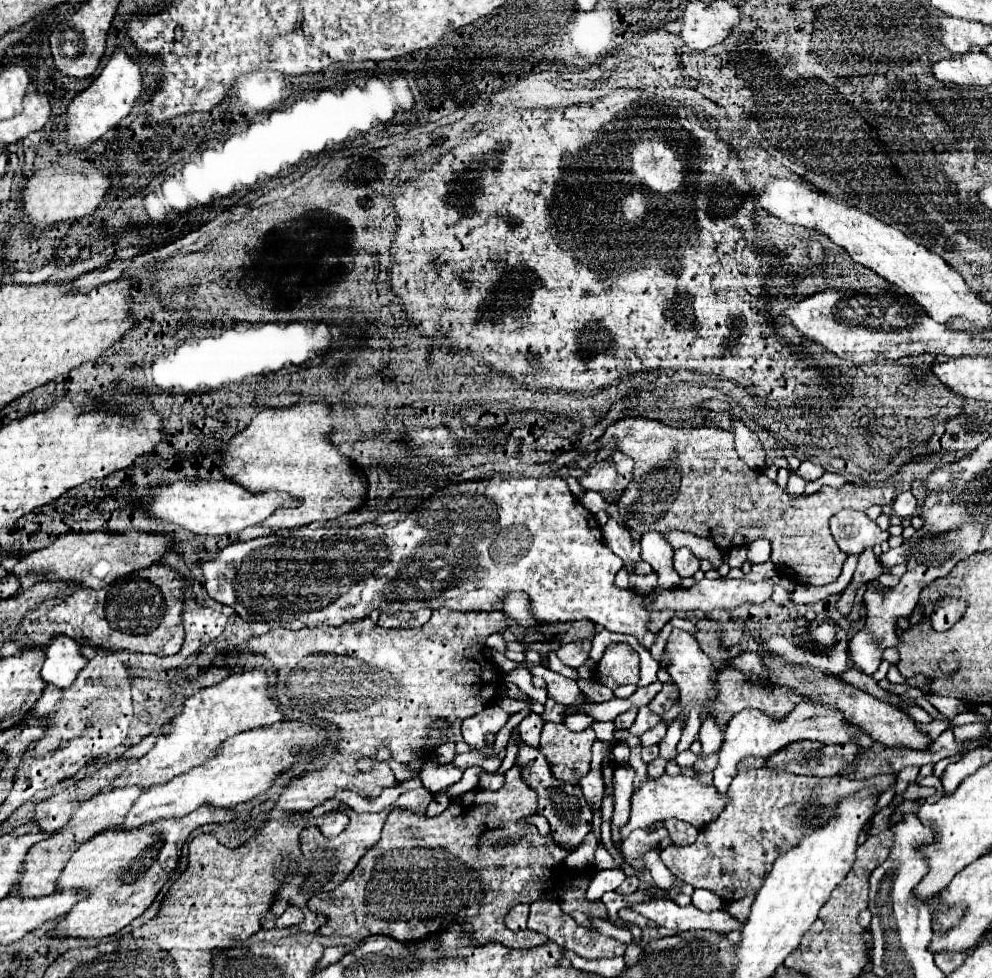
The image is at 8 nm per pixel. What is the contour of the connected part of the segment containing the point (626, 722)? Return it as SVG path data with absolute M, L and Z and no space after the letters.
M629 708L627 712L623 712L619 714L614 720L616 729L628 729L628 726L631 726L633 722L635 722L635 718L637 716L638 709L637 708Z

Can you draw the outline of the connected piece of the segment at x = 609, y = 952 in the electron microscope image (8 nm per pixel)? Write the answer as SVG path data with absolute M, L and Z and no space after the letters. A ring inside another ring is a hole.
M539 900L535 904L531 904L531 912L529 912L529 922L527 928L545 934L549 940L553 940L555 944L559 944L561 948L573 950L575 954L595 960L595 958L615 958L623 956L627 944L611 938L611 936L603 936L595 930L587 930L583 926L579 926L571 916L561 914L555 920L545 920L543 910L549 910L545 906L537 906ZM541 910L541 916L539 916Z

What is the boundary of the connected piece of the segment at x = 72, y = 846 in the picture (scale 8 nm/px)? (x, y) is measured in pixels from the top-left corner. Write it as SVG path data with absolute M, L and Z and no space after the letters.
M127 786L127 788L121 788L121 790L109 790L109 792L103 792L103 794L97 794L93 796L89 802L81 804L73 818L67 822L67 826L63 826L59 832L55 832L51 838L35 844L29 852L27 852L27 858L25 858L25 872L19 880L17 886L13 886L13 890L19 888L21 896L23 898L37 898L37 896L47 896L47 894L53 894L55 892L55 884L57 884L57 878L61 874L61 870L65 868L65 862L71 858L73 850L77 850L77 846L85 844L89 838L97 836L99 832L103 830L109 830L109 828L115 828L117 822L123 822L125 820L125 814L129 812L129 806L133 806L133 802L137 802L137 798L141 796L141 790L145 788L139 788L139 786Z

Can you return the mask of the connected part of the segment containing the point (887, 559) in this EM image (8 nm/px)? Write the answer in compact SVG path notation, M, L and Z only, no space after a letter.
M899 546L899 548L891 548L887 554L881 554L881 562L889 568L893 568L895 564L905 564L905 552L909 550L909 546Z

